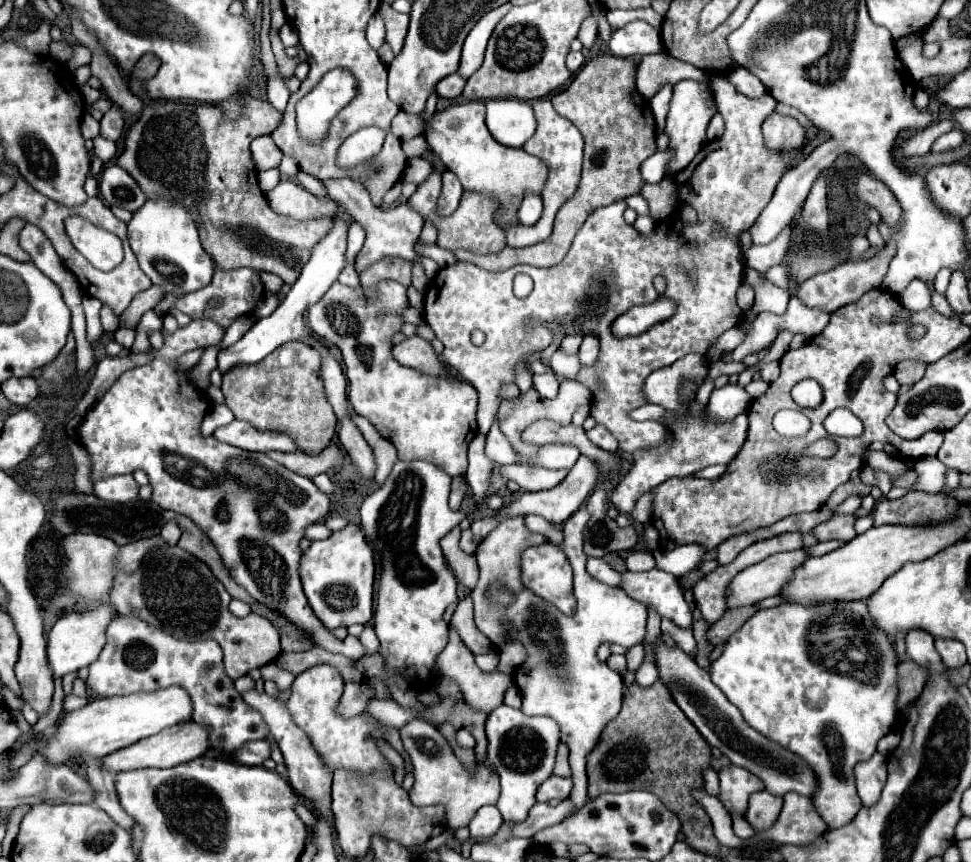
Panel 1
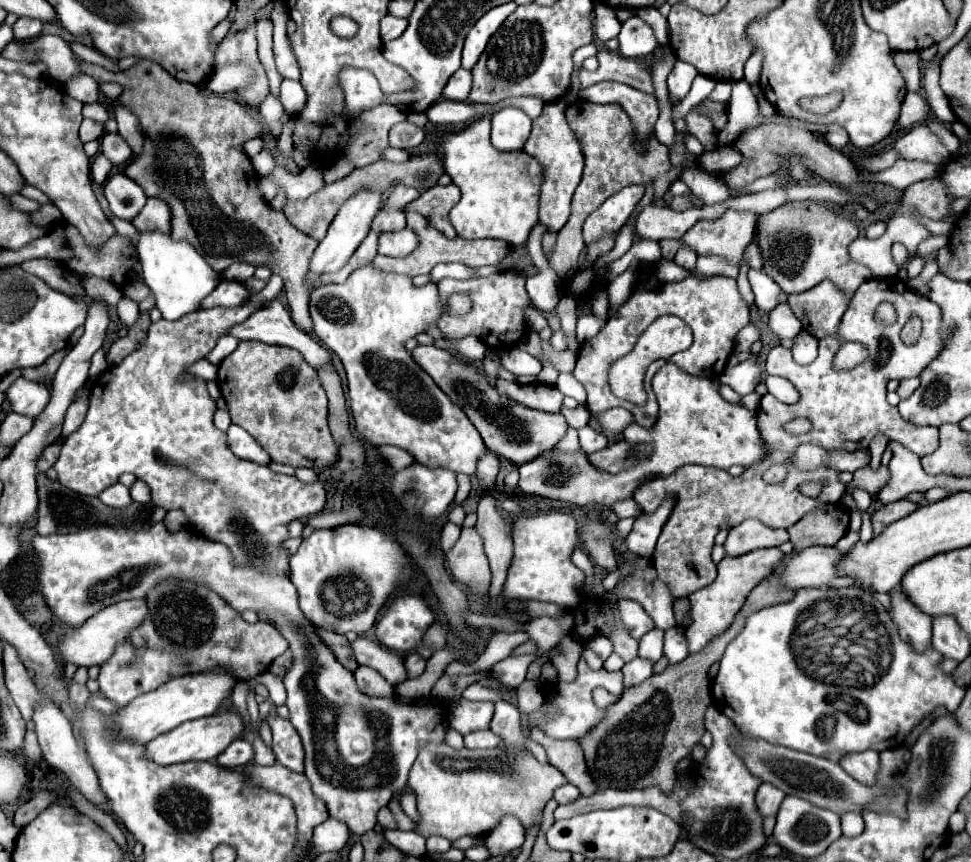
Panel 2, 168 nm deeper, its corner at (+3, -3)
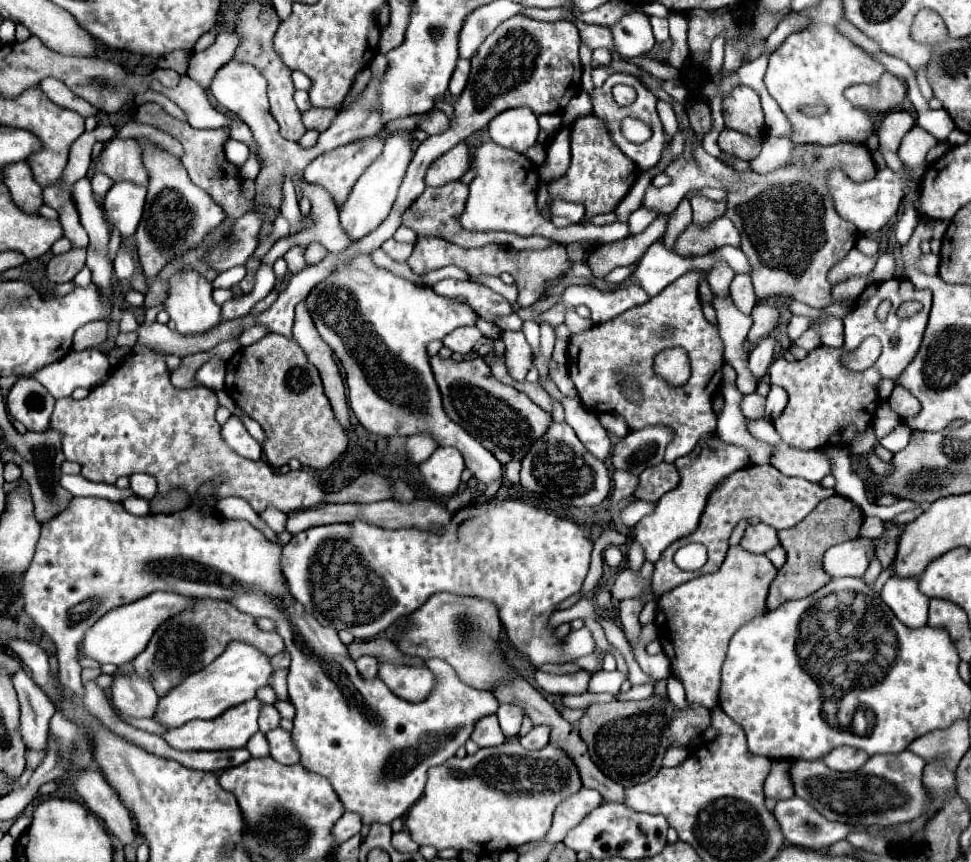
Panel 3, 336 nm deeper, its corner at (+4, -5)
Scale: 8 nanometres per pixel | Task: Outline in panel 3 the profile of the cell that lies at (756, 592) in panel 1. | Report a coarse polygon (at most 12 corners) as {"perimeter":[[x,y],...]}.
{"perimeter":[[854,539],[826,551],[832,577],[862,577],[878,539]]}

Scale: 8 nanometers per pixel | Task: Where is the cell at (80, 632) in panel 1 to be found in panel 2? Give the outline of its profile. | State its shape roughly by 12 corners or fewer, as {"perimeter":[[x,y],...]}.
{"perimeter":[[143,599],[109,605],[59,639],[59,659],[101,665],[143,621]]}

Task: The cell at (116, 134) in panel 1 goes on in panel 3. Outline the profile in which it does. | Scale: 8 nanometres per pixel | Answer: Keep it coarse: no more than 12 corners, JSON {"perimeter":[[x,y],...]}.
{"perimeter":[[114,137],[94,161],[112,181],[146,187],[142,147]]}

